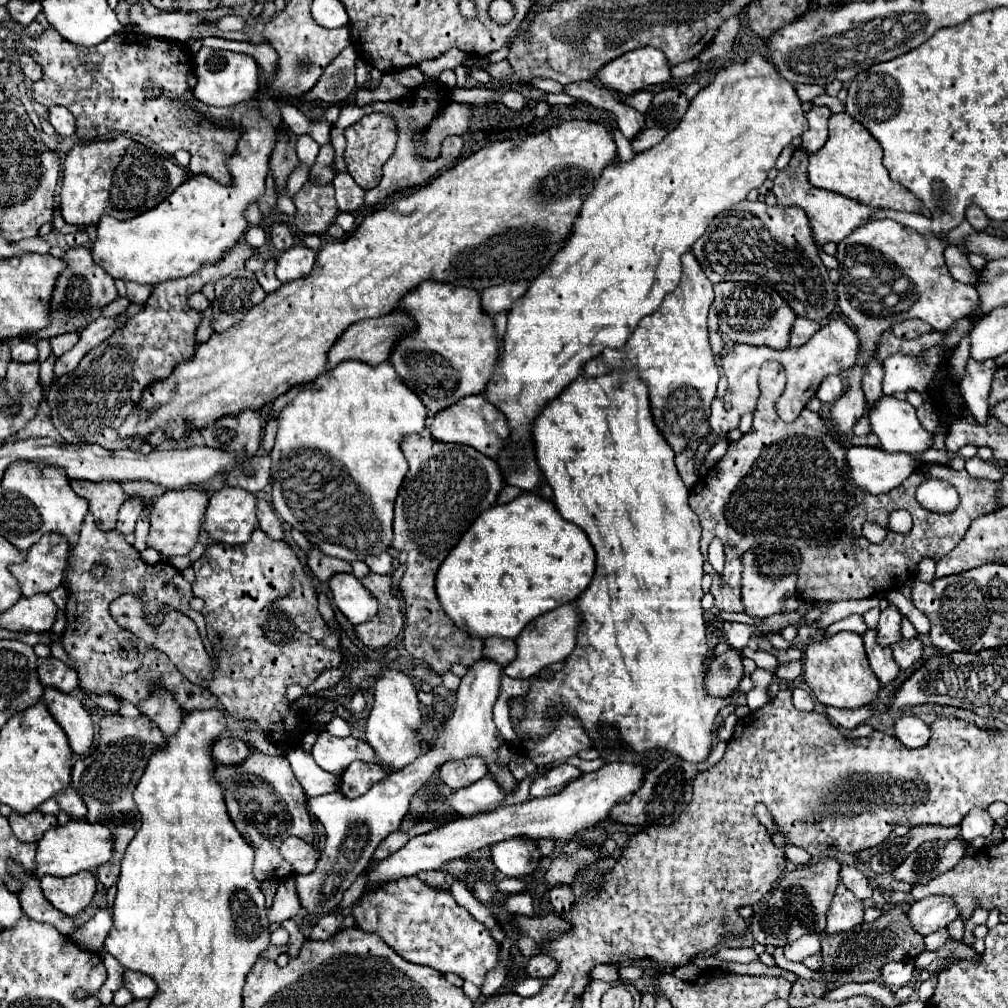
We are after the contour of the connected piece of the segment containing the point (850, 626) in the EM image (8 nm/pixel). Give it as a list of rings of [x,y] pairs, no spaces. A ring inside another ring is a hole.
[[[852,614],[852,616],[844,618],[844,620],[838,620],[838,622],[830,624],[830,626],[826,628],[824,636],[836,634],[836,632],[840,632],[840,630],[854,630],[854,632],[858,632],[858,634],[862,636],[862,634],[868,630],[868,626],[866,626],[866,622],[864,622],[864,618],[862,618],[862,616],[858,616],[858,614]]]

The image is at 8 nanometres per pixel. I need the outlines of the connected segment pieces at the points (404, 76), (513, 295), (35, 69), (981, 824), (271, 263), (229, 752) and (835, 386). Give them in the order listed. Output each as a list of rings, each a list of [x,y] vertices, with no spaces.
[[[408,66],[394,72],[394,80],[398,80],[406,88],[418,88],[424,82],[424,72],[418,66]]]
[[[526,282],[520,284],[502,284],[502,286],[490,286],[482,292],[482,310],[486,316],[496,318],[498,314],[508,314],[512,304],[528,290]]]
[[[22,54],[22,56],[20,56],[20,68],[22,68],[24,76],[26,76],[28,80],[32,80],[32,82],[36,82],[36,80],[42,78],[42,70],[40,70],[40,66],[38,66],[28,54]]]
[[[972,810],[970,814],[966,814],[966,818],[960,824],[962,828],[960,836],[966,842],[972,842],[978,836],[988,836],[992,832],[992,826],[994,826],[994,820],[988,816],[986,810]]]
[[[270,258],[270,260],[266,260],[264,270],[256,272],[258,284],[264,288],[264,292],[266,292],[266,294],[274,292],[274,286],[282,286],[282,282],[278,282],[278,278],[276,278],[274,270],[276,270],[276,260],[274,260],[274,258]]]
[[[222,736],[212,744],[212,756],[216,762],[220,764],[240,764],[248,754],[248,746],[246,742],[238,740],[238,738],[230,738],[230,736]]]
[[[826,376],[820,384],[820,388],[816,390],[816,398],[820,402],[836,402],[844,392],[846,392],[846,388],[844,388],[844,382],[840,376]]]

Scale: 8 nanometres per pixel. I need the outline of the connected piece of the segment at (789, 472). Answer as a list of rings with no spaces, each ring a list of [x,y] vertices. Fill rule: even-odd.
[[[776,362],[764,363],[759,371],[758,382],[762,396],[760,396],[758,408],[754,412],[752,430],[746,432],[740,440],[732,442],[728,446],[728,452],[724,454],[724,458],[710,472],[700,476],[698,484],[690,490],[690,506],[698,514],[700,524],[702,524],[702,550],[708,550],[708,544],[714,538],[718,538],[718,540],[722,540],[724,552],[726,552],[726,564],[724,564],[722,576],[712,570],[712,566],[708,564],[708,558],[704,564],[704,572],[710,572],[714,578],[712,586],[710,586],[710,594],[714,596],[716,608],[720,608],[724,612],[742,612],[742,594],[740,594],[740,590],[742,590],[742,584],[740,584],[740,580],[742,580],[742,554],[746,550],[762,544],[762,542],[792,544],[800,550],[800,554],[804,556],[800,576],[798,576],[798,596],[800,598],[804,598],[804,600],[828,600],[828,602],[850,600],[850,598],[870,598],[874,594],[900,590],[906,580],[916,576],[918,562],[924,556],[930,556],[936,560],[946,556],[964,538],[964,534],[974,518],[988,514],[988,512],[994,512],[998,508],[994,502],[994,492],[998,486],[994,482],[974,478],[966,470],[956,472],[944,464],[922,466],[924,474],[918,470],[912,472],[908,476],[908,480],[904,480],[898,488],[892,490],[892,494],[872,496],[872,494],[860,490],[848,478],[846,450],[842,448],[842,444],[816,440],[816,438],[828,436],[828,428],[826,428],[820,414],[804,408],[802,414],[792,424],[786,424],[778,418],[778,414],[774,410],[774,402],[778,400],[778,396],[784,392],[786,386],[784,368]],[[926,478],[942,478],[942,480],[948,480],[950,484],[954,484],[958,494],[960,494],[960,512],[938,514],[938,512],[924,510],[916,502],[914,492],[916,492],[916,486]],[[900,508],[908,510],[912,514],[912,520],[914,520],[914,526],[908,534],[888,532],[888,536],[880,544],[872,544],[862,536],[864,522],[874,520],[876,524],[888,528],[890,512],[900,510]],[[852,536],[860,538],[858,546],[850,544]]]

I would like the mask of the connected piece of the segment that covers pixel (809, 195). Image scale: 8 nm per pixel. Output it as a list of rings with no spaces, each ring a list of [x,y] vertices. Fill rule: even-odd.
[[[796,150],[790,164],[784,170],[780,170],[778,176],[774,178],[774,194],[776,194],[780,206],[800,206],[800,208],[804,208],[804,212],[810,220],[810,226],[814,230],[814,238],[816,238],[818,246],[822,246],[824,242],[830,242],[830,240],[832,242],[844,240],[852,230],[866,224],[866,220],[880,210],[880,208],[874,208],[874,206],[854,202],[852,198],[846,198],[842,194],[834,194],[830,190],[822,190],[822,188],[812,186],[808,182],[806,166],[808,166],[808,154],[804,150]]]

